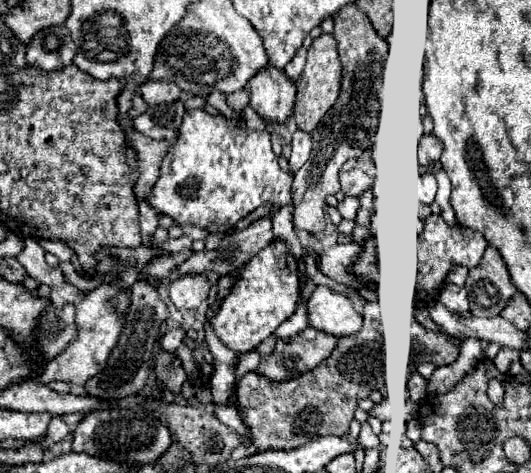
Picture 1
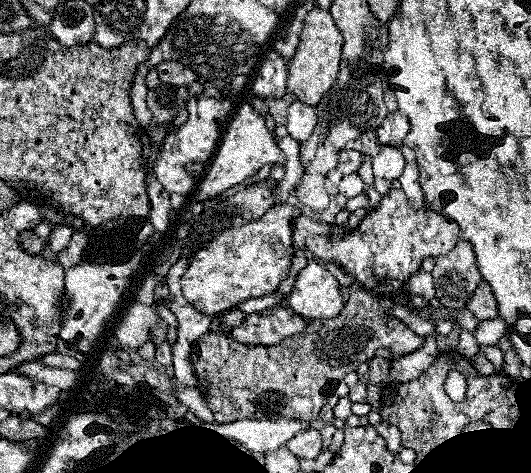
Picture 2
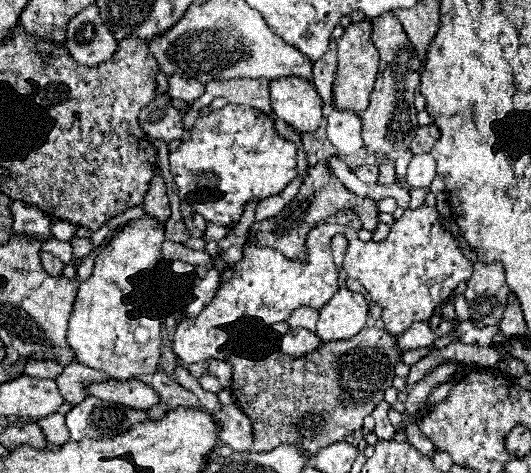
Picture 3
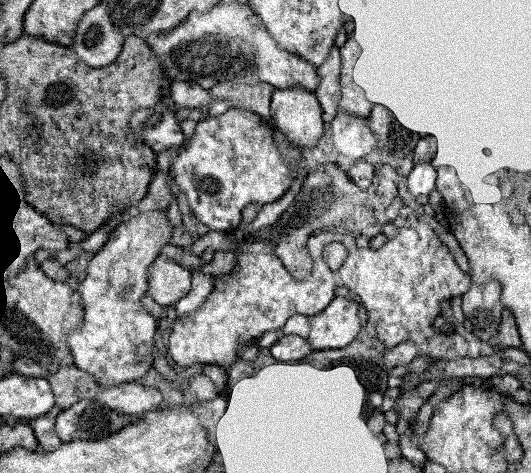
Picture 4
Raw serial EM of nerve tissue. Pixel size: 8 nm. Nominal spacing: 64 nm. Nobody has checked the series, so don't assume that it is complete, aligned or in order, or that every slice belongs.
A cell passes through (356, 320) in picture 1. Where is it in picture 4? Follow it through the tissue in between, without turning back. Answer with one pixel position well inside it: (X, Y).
(336, 326)

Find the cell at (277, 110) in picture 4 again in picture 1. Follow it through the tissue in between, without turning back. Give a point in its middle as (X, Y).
(270, 92)

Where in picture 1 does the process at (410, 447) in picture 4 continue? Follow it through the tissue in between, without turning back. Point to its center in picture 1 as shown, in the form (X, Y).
(429, 452)

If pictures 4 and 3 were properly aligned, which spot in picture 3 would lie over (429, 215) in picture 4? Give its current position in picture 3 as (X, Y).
(431, 204)

